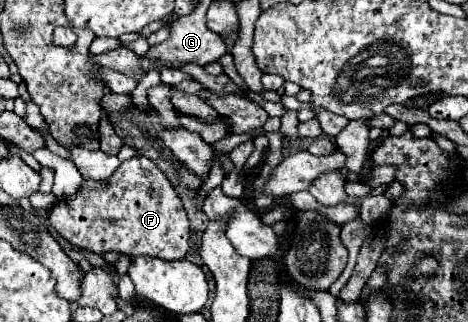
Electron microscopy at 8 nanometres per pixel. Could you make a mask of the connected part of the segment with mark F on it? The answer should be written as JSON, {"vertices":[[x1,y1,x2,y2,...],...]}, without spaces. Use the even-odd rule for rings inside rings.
{"vertices":[[135,155,133,159,123,161,119,169,107,179,105,189,79,189,73,197,59,199,59,203,49,209,49,221,71,245,97,255,117,251,125,255,149,255,171,261,183,259,189,249,189,219,183,201,179,199,169,179,159,171,159,167,143,155]]}

